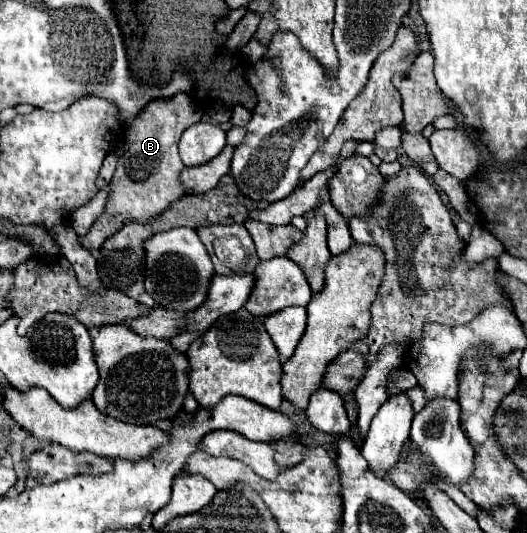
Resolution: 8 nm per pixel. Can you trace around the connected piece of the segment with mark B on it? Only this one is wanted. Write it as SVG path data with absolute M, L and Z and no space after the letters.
M176 93L168 99L154 99L142 107L142 111L134 117L128 129L128 149L118 159L116 173L112 177L112 191L108 195L108 203L104 213L94 221L90 231L80 239L80 245L88 251L100 249L102 241L116 233L126 221L150 221L154 215L162 213L170 201L182 197L182 187L178 181L178 173L184 169L182 159L178 155L180 133L192 123L202 119L202 109L196 107L186 93Z

